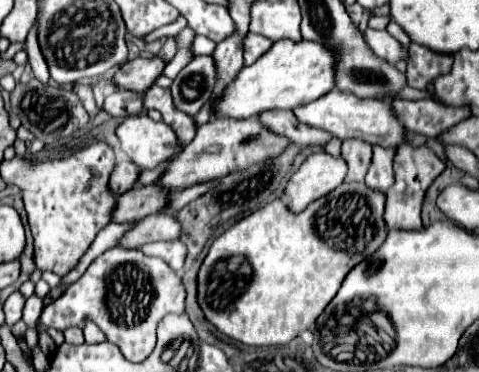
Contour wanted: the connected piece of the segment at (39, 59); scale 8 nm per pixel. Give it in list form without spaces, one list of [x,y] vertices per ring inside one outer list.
[[[37,25],[27,35],[27,47],[25,47],[25,51],[29,55],[29,63],[31,63],[31,69],[33,69],[35,77],[41,83],[47,83],[49,81],[49,69],[47,69],[45,57],[41,53],[41,47],[39,47],[39,41],[37,41]]]

